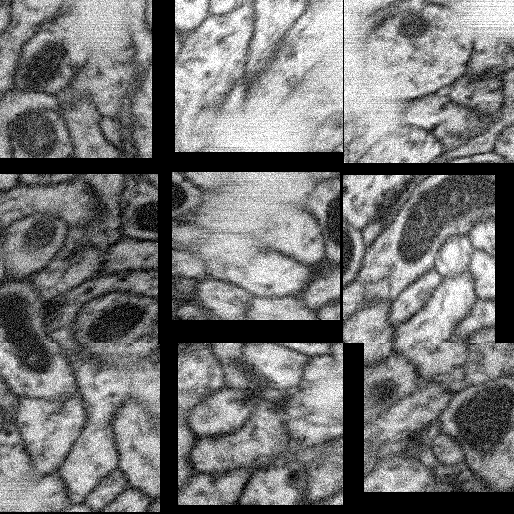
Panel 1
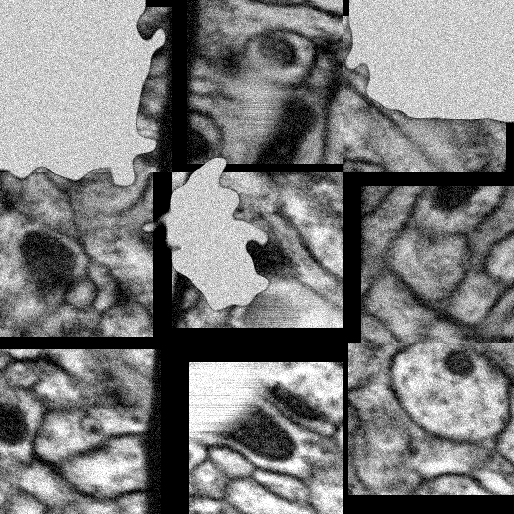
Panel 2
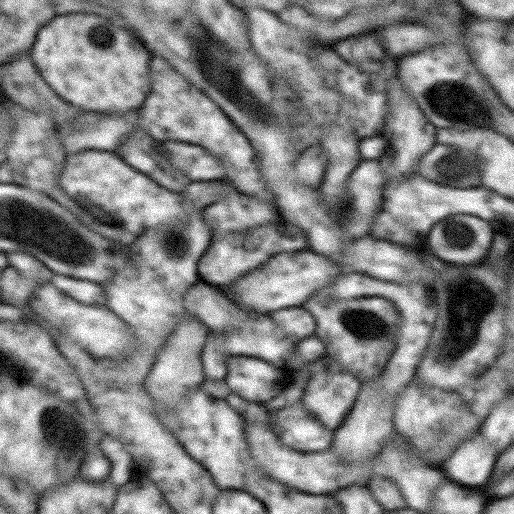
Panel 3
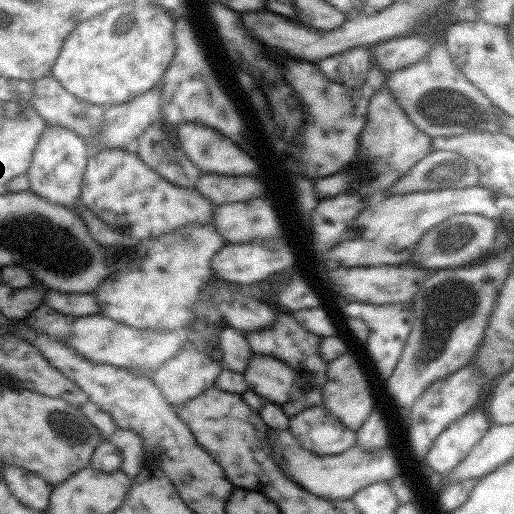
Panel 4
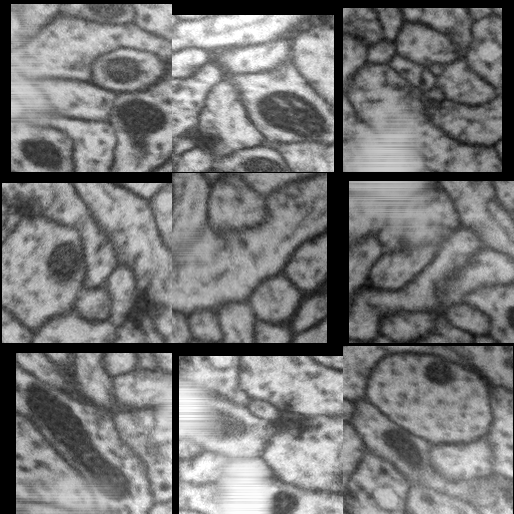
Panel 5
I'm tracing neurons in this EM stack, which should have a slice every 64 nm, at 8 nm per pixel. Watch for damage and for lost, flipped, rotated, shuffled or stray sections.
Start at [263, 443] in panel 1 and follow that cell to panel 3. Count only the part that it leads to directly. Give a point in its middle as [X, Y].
[323, 472]

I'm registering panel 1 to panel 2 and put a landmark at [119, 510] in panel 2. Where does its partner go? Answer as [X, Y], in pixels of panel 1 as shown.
[242, 300]

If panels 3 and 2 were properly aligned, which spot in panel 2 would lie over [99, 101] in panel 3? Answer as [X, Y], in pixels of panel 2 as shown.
[457, 426]

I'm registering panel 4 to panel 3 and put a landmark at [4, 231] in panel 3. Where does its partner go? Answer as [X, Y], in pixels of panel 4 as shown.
[8, 244]

